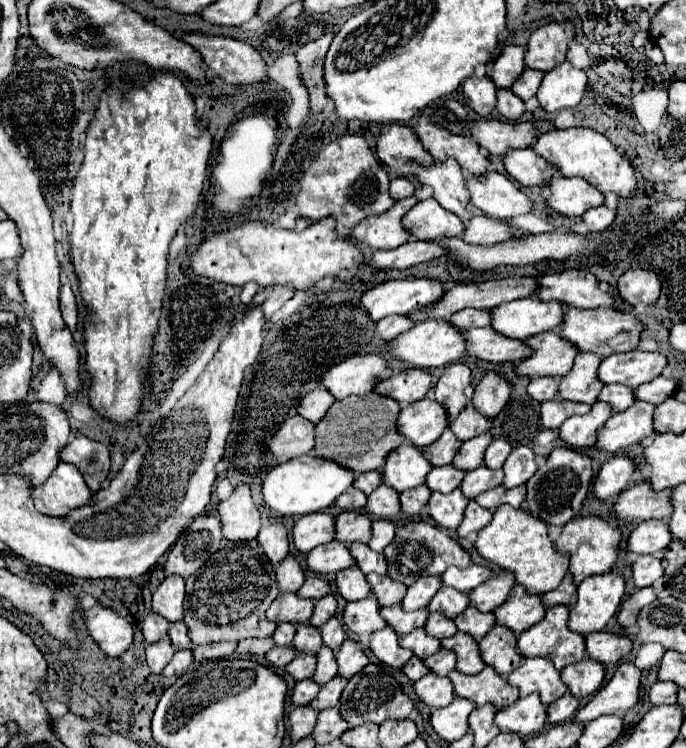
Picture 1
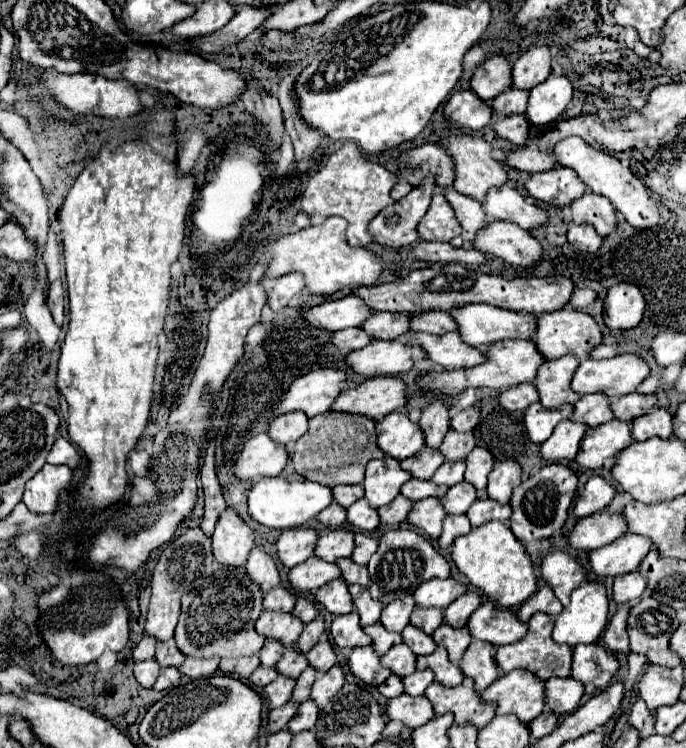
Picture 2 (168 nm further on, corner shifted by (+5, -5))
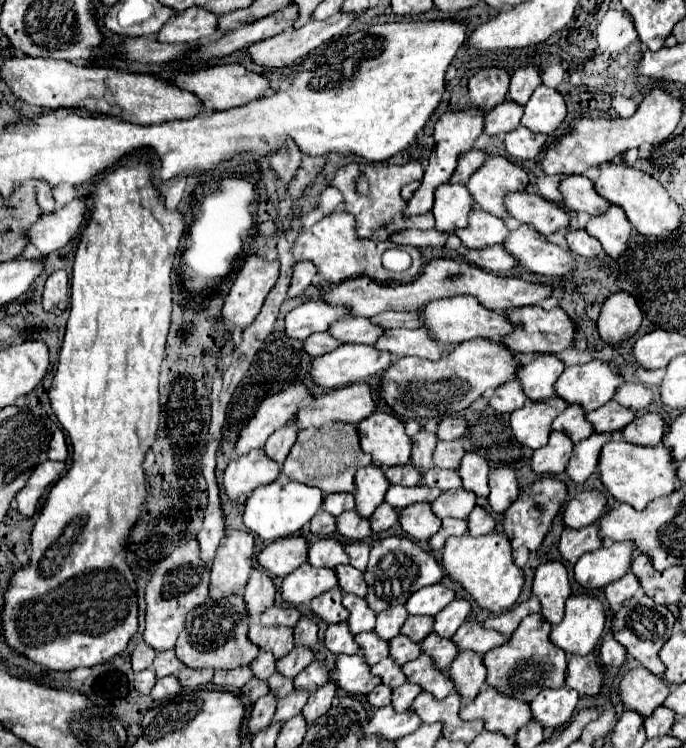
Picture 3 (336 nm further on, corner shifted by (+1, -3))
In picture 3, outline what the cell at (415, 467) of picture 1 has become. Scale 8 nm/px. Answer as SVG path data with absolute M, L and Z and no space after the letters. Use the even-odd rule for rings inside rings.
M370 464L360 468L356 472L356 512L368 518L384 502L388 488L390 482L380 466Z

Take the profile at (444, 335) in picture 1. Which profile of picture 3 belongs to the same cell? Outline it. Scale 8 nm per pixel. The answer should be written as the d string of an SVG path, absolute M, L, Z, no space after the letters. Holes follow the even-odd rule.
M344 344L330 354L314 358L310 374L318 386L340 388L378 376L388 370L390 364L390 352L366 344Z

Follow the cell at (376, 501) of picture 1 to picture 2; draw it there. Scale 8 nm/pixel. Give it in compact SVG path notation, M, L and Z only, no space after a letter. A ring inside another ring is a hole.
M362 498L358 502L354 502L348 510L346 522L352 524L356 530L364 530L364 532L372 532L378 528L380 520L378 520L378 512L374 508L370 508L368 500Z

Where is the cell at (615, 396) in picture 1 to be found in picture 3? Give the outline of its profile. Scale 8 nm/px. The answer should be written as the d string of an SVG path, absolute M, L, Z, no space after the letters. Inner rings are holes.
M570 404L554 422L552 422L552 430L562 430L566 432L572 442L580 442L582 438L590 436L594 432L594 426L586 420L586 412L580 404Z

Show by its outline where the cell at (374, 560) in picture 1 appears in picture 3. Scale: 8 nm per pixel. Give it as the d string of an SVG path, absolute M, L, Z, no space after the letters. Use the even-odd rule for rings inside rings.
M342 564L342 566L336 566L334 568L336 574L338 574L338 586L344 590L344 592L352 592L356 596L366 596L366 582L364 582L364 572L356 570L354 566L350 564Z

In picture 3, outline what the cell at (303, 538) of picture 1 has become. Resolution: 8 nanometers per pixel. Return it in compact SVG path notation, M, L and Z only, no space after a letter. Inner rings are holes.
M302 536L278 538L278 542L270 542L260 552L258 562L272 576L288 576L292 570L308 562L308 542Z

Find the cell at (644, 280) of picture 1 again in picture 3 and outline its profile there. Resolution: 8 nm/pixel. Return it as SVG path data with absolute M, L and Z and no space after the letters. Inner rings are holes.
M616 292L604 302L596 324L600 336L606 342L618 344L634 336L636 330L640 328L640 322L642 322L642 312L638 308L636 298L628 292Z

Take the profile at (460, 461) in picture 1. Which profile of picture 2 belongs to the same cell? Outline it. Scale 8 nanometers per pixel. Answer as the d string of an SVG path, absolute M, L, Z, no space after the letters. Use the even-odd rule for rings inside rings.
M458 460L458 462L444 462L432 476L432 482L434 484L444 484L444 486L454 486L454 484L460 484L464 480L464 470L466 470L466 464L464 460Z

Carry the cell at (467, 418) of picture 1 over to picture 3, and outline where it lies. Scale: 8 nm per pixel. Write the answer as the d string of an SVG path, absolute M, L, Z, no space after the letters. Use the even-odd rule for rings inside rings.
M440 440L434 450L434 464L440 468L458 468L464 452L466 450L462 446L462 440L450 440L450 442Z

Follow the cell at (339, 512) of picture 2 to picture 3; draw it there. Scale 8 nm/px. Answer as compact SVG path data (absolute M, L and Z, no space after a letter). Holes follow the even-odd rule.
M320 510L314 516L314 522L310 522L310 530L318 536L330 536L336 532L336 516L328 514L326 510Z

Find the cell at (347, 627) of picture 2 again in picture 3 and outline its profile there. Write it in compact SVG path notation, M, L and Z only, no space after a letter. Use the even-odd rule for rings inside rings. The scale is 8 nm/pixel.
M346 622L330 624L326 630L326 648L332 654L358 654L360 646L354 640L354 634L350 632Z

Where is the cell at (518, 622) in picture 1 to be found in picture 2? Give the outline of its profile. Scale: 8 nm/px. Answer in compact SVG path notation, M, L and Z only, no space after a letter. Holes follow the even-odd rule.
M490 600L484 602L466 622L472 638L486 640L494 646L506 646L518 642L528 632L526 624L516 618L514 612L496 608Z

